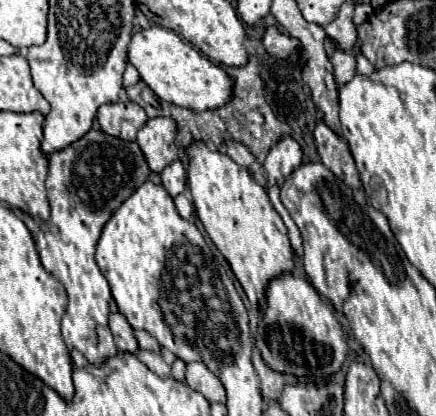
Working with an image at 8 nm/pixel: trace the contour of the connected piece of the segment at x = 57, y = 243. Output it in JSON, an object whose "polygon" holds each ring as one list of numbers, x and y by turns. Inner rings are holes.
{"polygon":[[94,129,50,157,50,173,46,179,50,219,40,225,36,245,44,269,50,271,68,293,68,307,62,317,62,337,68,347,78,349,90,363,102,363,118,353,108,327,108,303,112,295,106,277,94,261,94,249,112,209,120,207,148,175,150,169,136,143]]}

